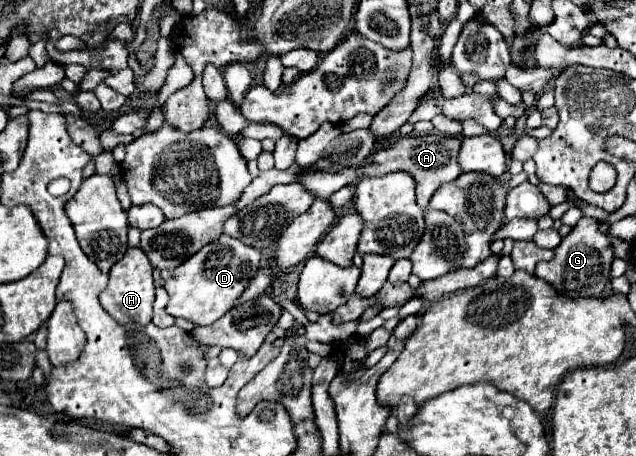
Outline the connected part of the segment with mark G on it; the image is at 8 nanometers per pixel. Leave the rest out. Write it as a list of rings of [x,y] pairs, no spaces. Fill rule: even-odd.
[[[583,216],[579,224],[571,230],[571,234],[565,236],[561,244],[555,248],[555,258],[551,262],[541,262],[535,268],[535,276],[555,286],[555,290],[561,296],[585,298],[585,296],[593,296],[593,278],[599,278],[601,274],[609,274],[611,260],[613,260],[613,248],[609,236],[599,232],[597,220]]]

